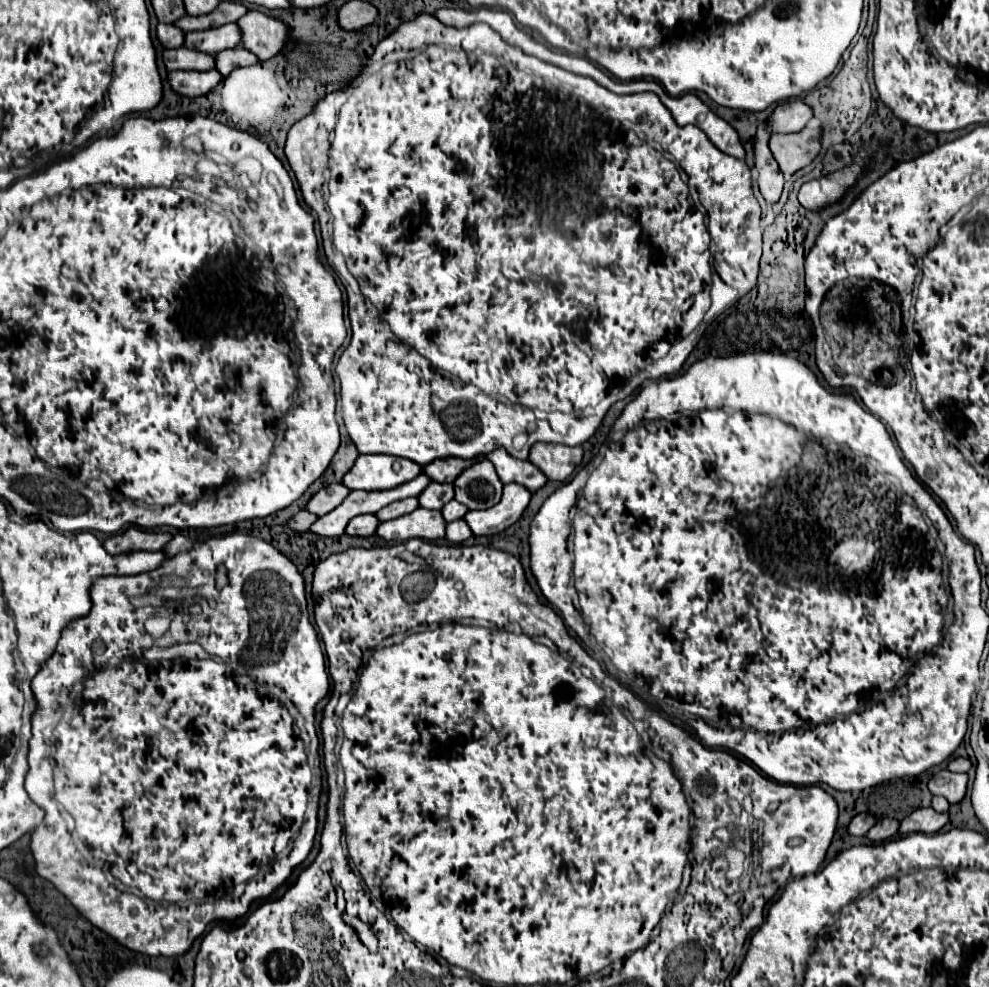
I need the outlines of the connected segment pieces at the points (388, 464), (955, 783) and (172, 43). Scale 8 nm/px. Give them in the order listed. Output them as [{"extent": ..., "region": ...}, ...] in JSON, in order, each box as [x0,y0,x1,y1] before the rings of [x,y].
[{"extent":[343,454,423,490],"region":[[[359,454],[355,466],[345,474],[343,482],[351,490],[389,490],[413,480],[423,472],[423,466],[405,458],[387,454]]]},{"extent":[929,770,967,804],"region":[[[941,770],[929,780],[929,790],[935,796],[945,796],[951,804],[961,802],[967,790],[967,774],[955,774],[949,770]]]},{"extent":[157,24,185,48],"region":[[[159,24],[157,26],[157,38],[165,48],[181,48],[185,42],[185,32],[177,28],[175,24]]]}]

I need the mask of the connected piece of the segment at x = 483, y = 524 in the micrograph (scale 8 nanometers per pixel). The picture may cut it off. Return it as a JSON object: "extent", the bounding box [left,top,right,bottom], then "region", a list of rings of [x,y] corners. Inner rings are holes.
{"extent":[465,484,531,536],"region":[[[505,484],[503,496],[499,504],[487,508],[487,510],[471,510],[465,514],[465,522],[473,530],[475,536],[491,536],[499,534],[505,528],[513,526],[521,514],[525,512],[527,504],[531,500],[531,494],[521,484]]]}

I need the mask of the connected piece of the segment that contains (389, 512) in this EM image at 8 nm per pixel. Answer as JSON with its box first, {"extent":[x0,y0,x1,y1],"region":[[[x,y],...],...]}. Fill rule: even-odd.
{"extent":[377,496,419,522],"region":[[[411,496],[411,498],[405,498],[405,500],[391,502],[389,506],[385,506],[383,510],[377,512],[377,518],[379,518],[381,522],[385,522],[385,520],[391,520],[391,518],[397,518],[397,516],[409,514],[409,512],[413,512],[415,508],[419,508],[419,498]]]}

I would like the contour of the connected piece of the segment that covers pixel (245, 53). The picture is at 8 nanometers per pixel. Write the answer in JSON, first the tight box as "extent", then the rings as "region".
{"extent":[215,46,259,76],"region":[[[237,46],[233,50],[225,50],[225,52],[217,54],[215,58],[217,58],[215,68],[221,70],[223,76],[227,76],[231,70],[235,70],[239,66],[251,66],[251,64],[259,62],[259,58],[253,52],[249,52],[247,48],[243,48],[243,46]]]}

